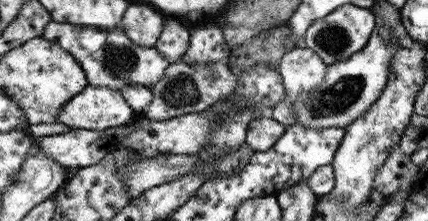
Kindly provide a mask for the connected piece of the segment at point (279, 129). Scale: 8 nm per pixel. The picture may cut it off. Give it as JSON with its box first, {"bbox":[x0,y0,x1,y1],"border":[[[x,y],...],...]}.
{"bbox":[246,117,287,153],"border":[[[271,117],[254,119],[248,126],[246,144],[254,153],[269,151],[284,135],[286,129],[287,126]]]}

